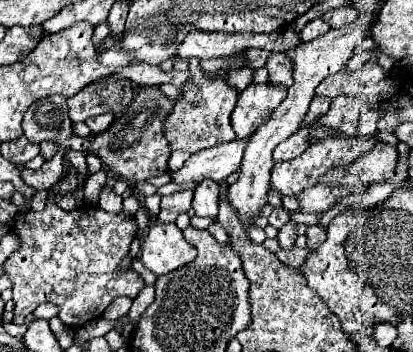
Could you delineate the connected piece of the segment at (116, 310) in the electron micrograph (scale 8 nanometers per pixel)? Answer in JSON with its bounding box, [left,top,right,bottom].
[102,297,132,320]

